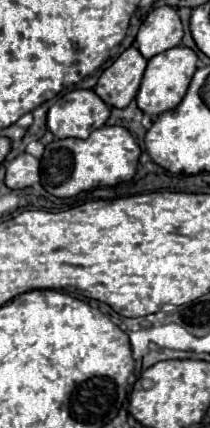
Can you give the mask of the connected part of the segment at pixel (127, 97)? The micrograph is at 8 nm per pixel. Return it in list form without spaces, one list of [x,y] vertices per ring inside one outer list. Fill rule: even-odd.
[[[127,48],[99,78],[95,94],[111,108],[127,108],[135,100],[147,60],[137,48]]]

